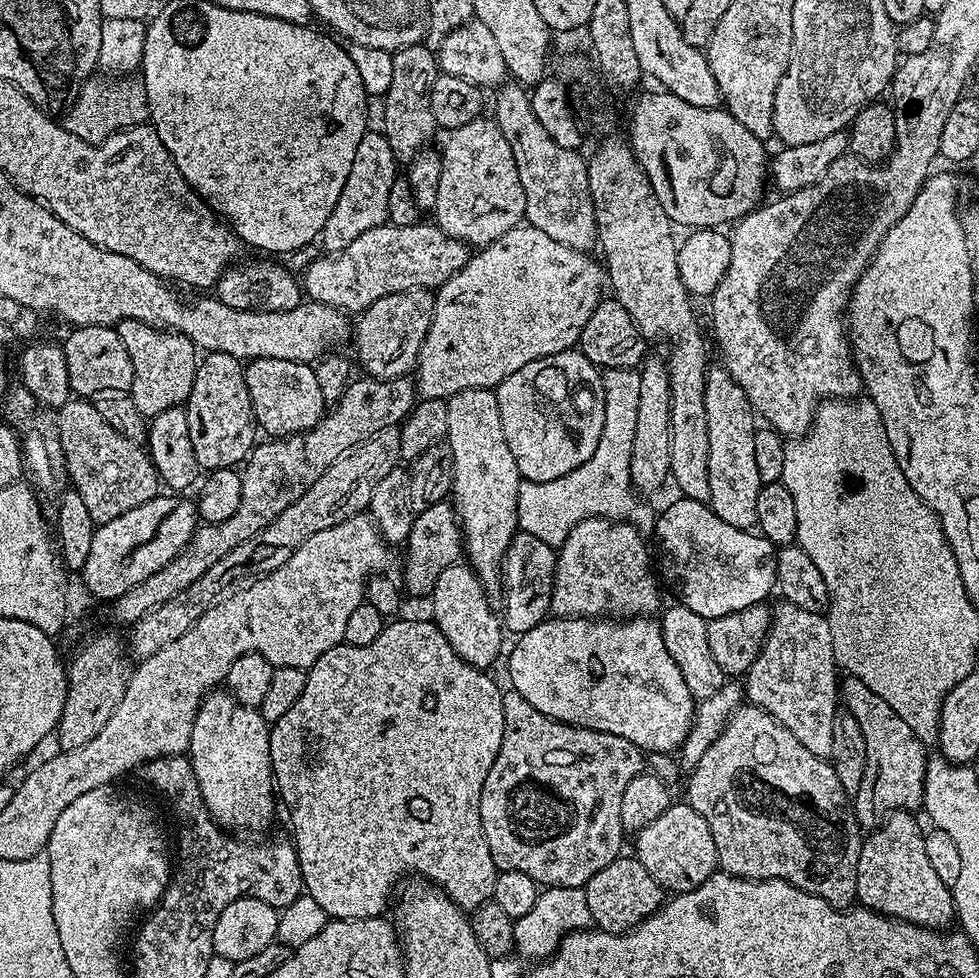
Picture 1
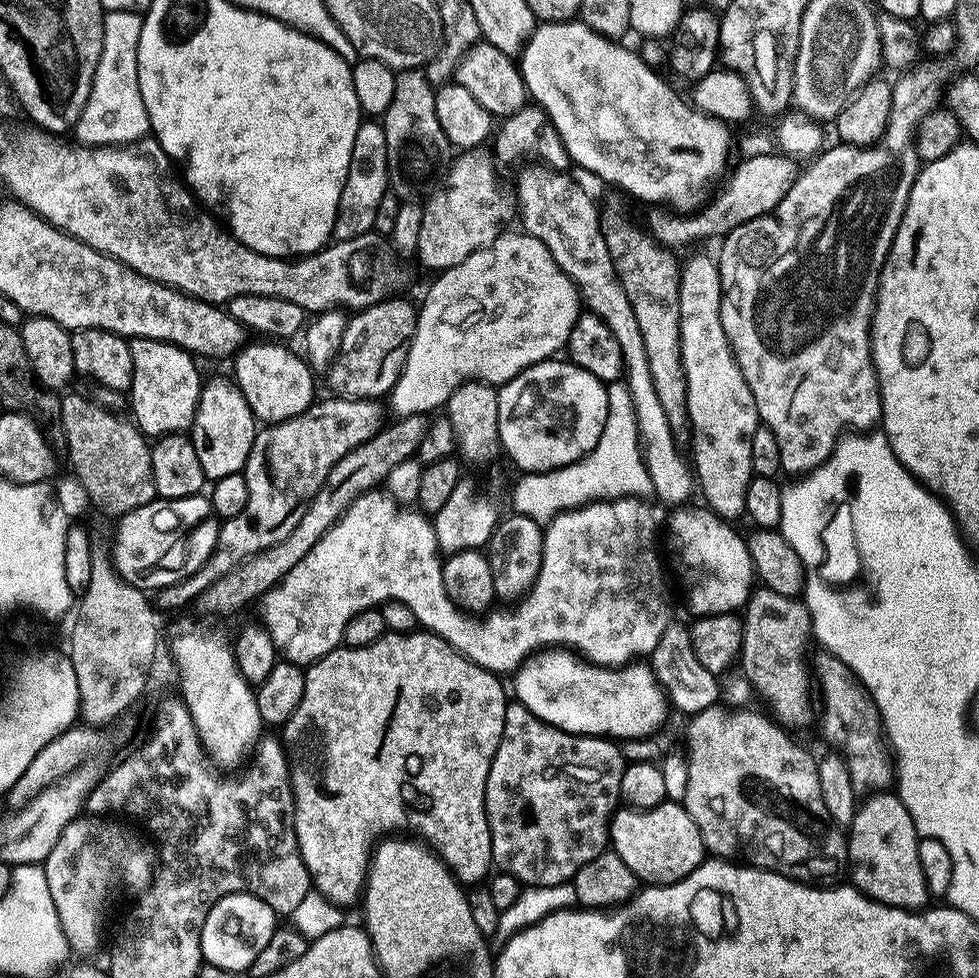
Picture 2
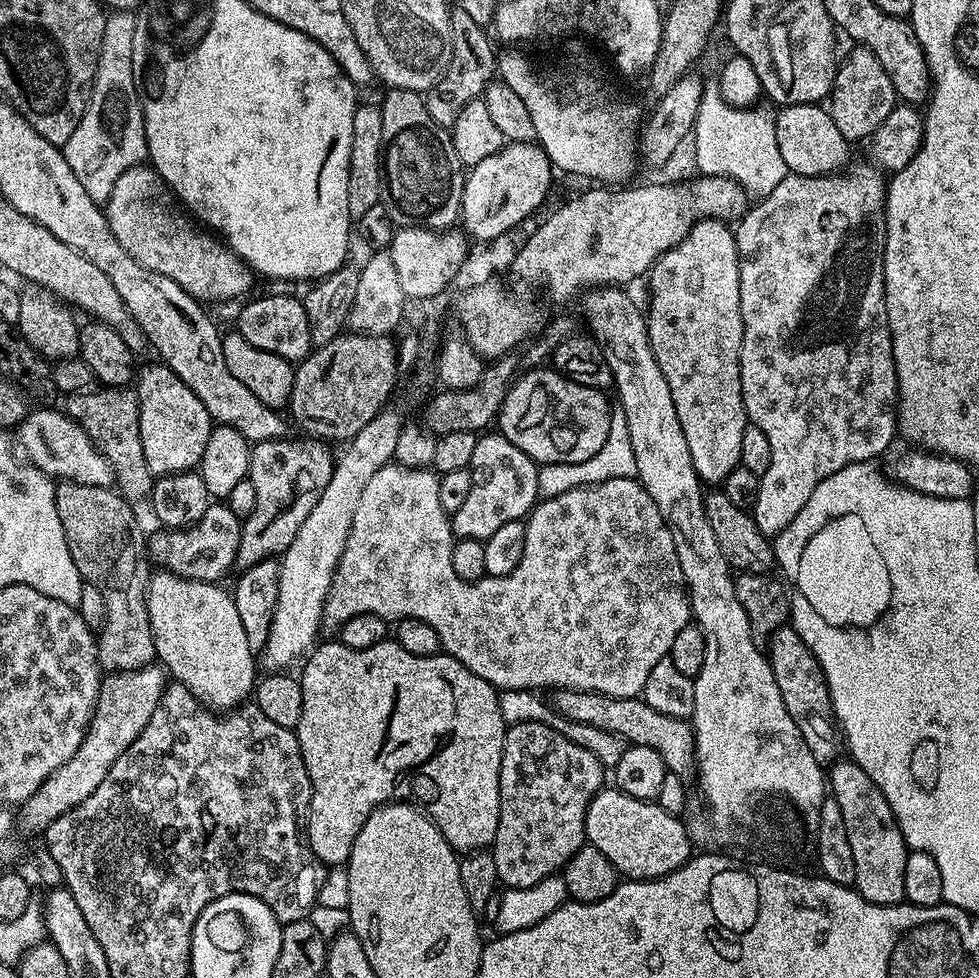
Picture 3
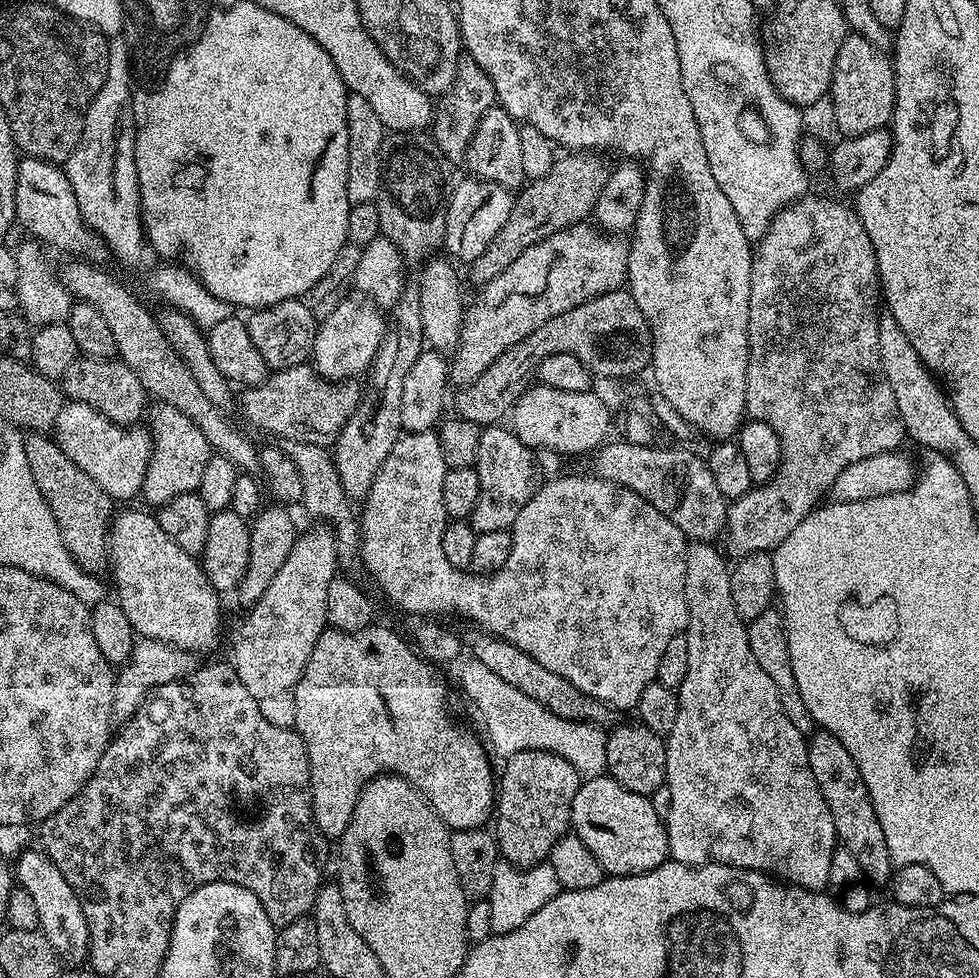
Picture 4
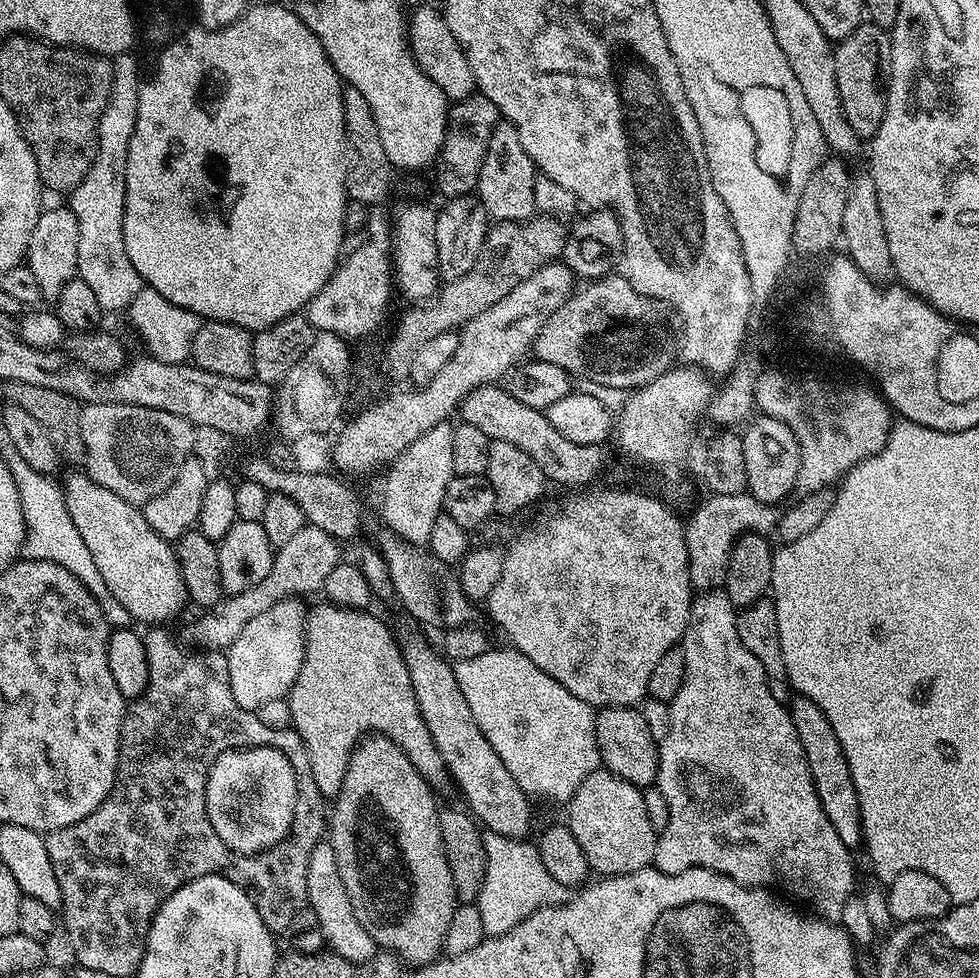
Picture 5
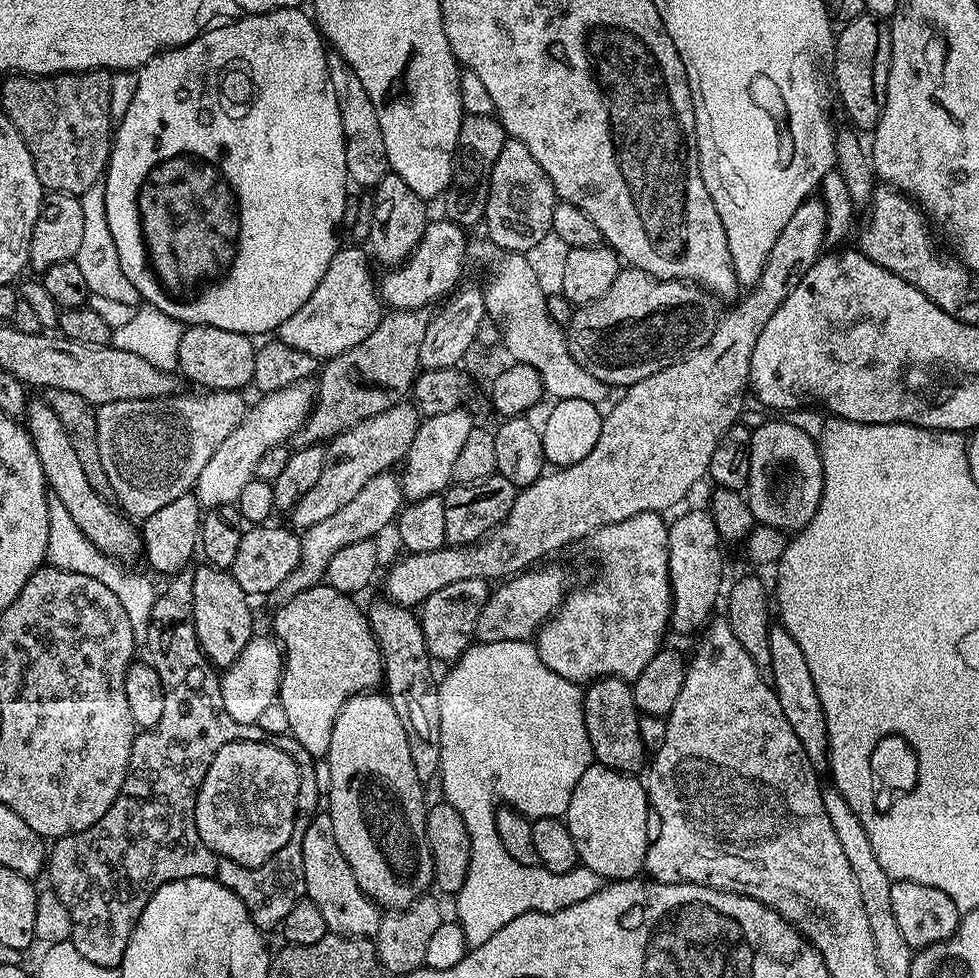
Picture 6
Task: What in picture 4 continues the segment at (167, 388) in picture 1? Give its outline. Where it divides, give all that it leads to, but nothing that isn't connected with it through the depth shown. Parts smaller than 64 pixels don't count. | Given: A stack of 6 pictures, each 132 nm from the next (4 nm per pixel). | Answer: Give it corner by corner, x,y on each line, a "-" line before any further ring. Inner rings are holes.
157,403
156,409
147,417
146,424
152,433
152,461
146,472
144,485
140,491
153,509
158,510
166,502
178,498
180,494
190,494
199,489
202,482
202,470
206,470
206,462
214,454
212,447
206,442
206,434
182,414
182,410
174,410
174,406

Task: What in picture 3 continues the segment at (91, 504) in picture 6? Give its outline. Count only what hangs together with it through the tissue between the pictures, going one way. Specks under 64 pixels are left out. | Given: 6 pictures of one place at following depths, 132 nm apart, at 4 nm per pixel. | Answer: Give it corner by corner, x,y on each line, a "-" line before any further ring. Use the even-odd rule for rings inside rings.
156,570
149,575
147,580
146,606
150,614
150,630
154,638
154,646
156,647
156,660
166,669
167,675
171,677
175,683
186,686
186,690
190,690
192,696
197,696
200,703
213,710
235,710
245,703
253,695
254,685
258,679
258,671
256,672
256,664
252,661
254,651
247,642
247,636
242,628
242,621
238,618
237,607
234,606
234,598
232,592
226,587
219,588
221,585
216,582
207,580
187,580
184,576
176,576
175,573
167,570

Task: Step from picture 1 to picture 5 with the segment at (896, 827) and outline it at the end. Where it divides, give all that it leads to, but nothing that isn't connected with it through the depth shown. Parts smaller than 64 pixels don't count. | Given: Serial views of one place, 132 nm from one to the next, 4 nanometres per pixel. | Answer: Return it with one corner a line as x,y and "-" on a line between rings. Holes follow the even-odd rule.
793,695
790,711
794,730
798,730
798,742
802,742
802,750
810,766
810,778
814,782
818,802
822,802
822,810
826,810
826,818
830,818
830,826
834,826
834,832
842,838
844,845
849,850
859,849
865,838
864,823
858,806
858,794
854,790
854,778
850,778
850,766
846,762
846,754
842,754
842,742
838,742
838,734
834,732
834,726
830,726
830,718
822,714
810,698

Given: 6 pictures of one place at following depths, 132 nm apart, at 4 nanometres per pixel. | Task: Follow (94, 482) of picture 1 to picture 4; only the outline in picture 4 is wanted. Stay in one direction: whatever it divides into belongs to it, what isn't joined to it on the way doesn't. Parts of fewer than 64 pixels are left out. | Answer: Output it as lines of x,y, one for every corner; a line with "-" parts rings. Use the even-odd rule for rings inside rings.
77,358
63,376
62,391
69,401
77,400
98,410
115,424
136,426
145,415
146,393
142,382
138,382
134,370
130,370
130,366
126,366
119,358
115,360

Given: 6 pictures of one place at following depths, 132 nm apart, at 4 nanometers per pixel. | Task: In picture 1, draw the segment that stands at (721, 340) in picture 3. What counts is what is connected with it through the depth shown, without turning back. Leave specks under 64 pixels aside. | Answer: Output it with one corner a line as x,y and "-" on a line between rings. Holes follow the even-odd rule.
723,366
708,369
704,387
706,402
706,431
710,438
710,498
708,507
723,522
740,529
756,528
756,507
758,490
762,483
756,457
756,438
758,435
758,417
752,411
752,404
746,398
742,386
730,378

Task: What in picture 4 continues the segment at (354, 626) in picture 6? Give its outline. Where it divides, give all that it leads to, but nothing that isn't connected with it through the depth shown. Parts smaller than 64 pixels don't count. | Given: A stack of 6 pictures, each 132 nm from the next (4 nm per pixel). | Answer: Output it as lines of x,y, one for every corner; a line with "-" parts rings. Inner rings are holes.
329,626
324,629
323,634
318,638
318,642
314,642
314,650
306,662
306,670
302,670
300,681
296,683
294,707
298,710
298,718
294,731
300,735
308,751
310,782
312,783
312,813
321,834
325,838
340,837
354,814
354,806
358,802
360,791
374,777
385,774
401,776
403,780
409,780
424,795
428,805
436,811
438,818
443,824
448,825
449,829
482,828
489,823
490,817
493,815
494,801
498,795
498,784
494,779
494,772
492,776
492,764
488,761
490,752
485,741
479,735
476,737
474,733
459,728
448,717
448,688
444,685
443,678
436,673
439,672
437,665
429,664
423,656
414,651
413,645
405,637
404,640
398,633
391,632
388,628
379,628
379,626
373,626
361,632
339,632
337,628

